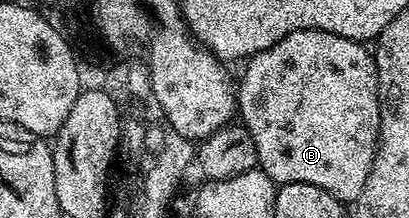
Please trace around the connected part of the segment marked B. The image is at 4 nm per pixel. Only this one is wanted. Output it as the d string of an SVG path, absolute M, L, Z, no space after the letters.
M305 28L304 30L296 30L292 34L288 34L284 38L280 38L280 42L276 42L272 46L268 46L268 50L258 52L245 61L244 67L246 69L242 72L242 80L240 76L240 83L236 88L236 95L238 97L238 111L237 115L240 117L241 123L246 125L248 134L252 134L252 142L256 142L256 154L258 155L257 167L264 174L268 174L268 178L274 181L275 185L281 186L283 184L291 184L292 182L304 182L312 186L320 186L320 190L324 190L328 194L332 194L340 201L352 202L360 194L360 190L364 190L364 182L368 182L368 174L372 170L372 162L374 161L374 151L378 149L378 123L380 122L380 106L378 105L378 71L374 65L374 58L371 49L365 43L357 40L349 40L348 38L340 38L340 34L332 34L324 30L316 30L315 28Z

